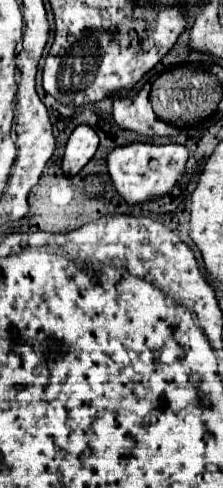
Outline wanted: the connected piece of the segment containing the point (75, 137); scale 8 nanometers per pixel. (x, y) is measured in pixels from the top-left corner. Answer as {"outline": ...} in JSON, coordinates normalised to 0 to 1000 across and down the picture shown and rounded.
{"outline":[[[354,256],[300,289],[291,318],[283,318],[283,330],[274,330],[283,355],[309,359],[309,363],[345,359],[408,330],[435,301],[444,301],[435,273],[399,256]]]}

